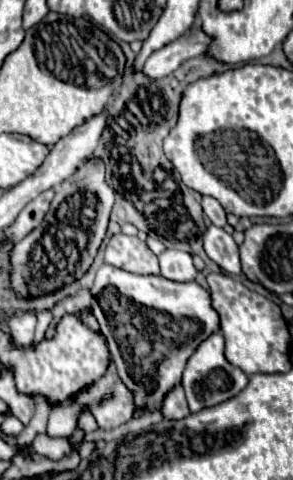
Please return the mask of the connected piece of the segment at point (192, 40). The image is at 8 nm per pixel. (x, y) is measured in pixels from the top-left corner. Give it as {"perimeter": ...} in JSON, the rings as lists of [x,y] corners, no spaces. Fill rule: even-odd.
{"perimeter":[[[191,27],[185,35],[181,35],[179,39],[175,39],[169,45],[165,45],[163,49],[155,51],[147,59],[143,73],[149,79],[161,79],[161,77],[173,73],[185,59],[207,53],[209,43],[211,43],[211,37],[201,27]]]}

